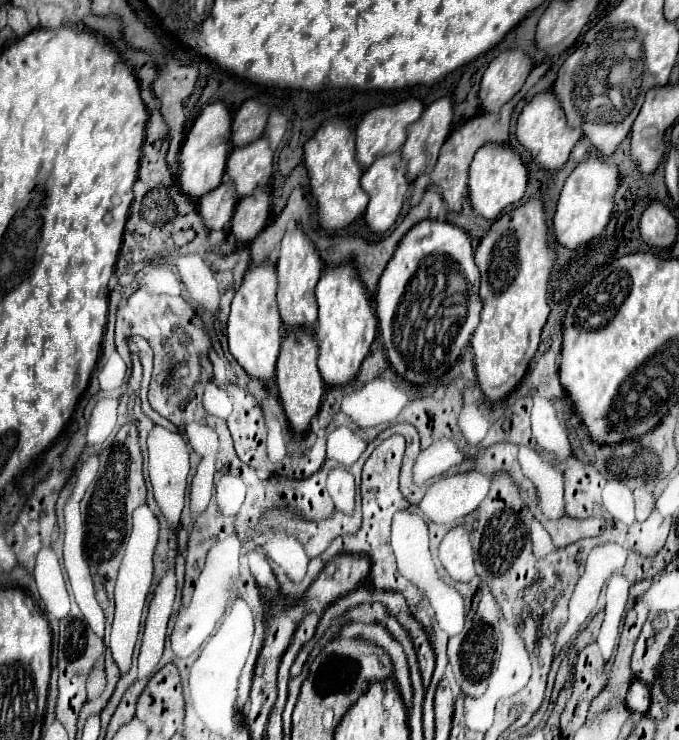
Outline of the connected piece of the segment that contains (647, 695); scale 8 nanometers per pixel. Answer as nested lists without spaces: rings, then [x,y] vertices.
[[[633,680],[629,694],[627,694],[627,708],[631,712],[647,712],[651,702],[651,692],[649,686],[643,684],[641,680]]]

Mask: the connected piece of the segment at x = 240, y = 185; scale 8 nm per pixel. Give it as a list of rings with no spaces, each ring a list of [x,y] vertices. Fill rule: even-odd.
[[[265,138],[255,140],[251,146],[235,148],[227,160],[227,176],[235,182],[237,198],[251,196],[255,188],[269,186],[273,172],[273,152]]]

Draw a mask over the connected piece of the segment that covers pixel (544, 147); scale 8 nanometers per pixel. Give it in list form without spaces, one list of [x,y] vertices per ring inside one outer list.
[[[545,92],[535,96],[521,112],[519,120],[517,120],[517,140],[519,144],[531,154],[531,158],[535,160],[537,166],[541,166],[543,170],[549,172],[557,172],[567,160],[569,154],[573,150],[573,146],[577,144],[577,140],[581,138],[581,130],[577,128],[567,128],[567,120],[565,114],[561,110],[561,106],[557,104],[557,100],[553,98],[553,92]]]

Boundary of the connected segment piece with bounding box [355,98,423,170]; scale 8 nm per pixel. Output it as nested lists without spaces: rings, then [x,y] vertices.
[[[411,98],[411,100],[399,102],[391,108],[379,106],[379,108],[371,110],[369,114],[365,114],[365,118],[357,126],[357,140],[355,140],[355,158],[357,158],[359,166],[363,170],[367,170],[367,166],[371,166],[371,162],[375,158],[381,158],[383,154],[397,152],[407,138],[407,126],[413,124],[415,120],[419,120],[421,112],[423,112],[423,104],[419,100]]]

